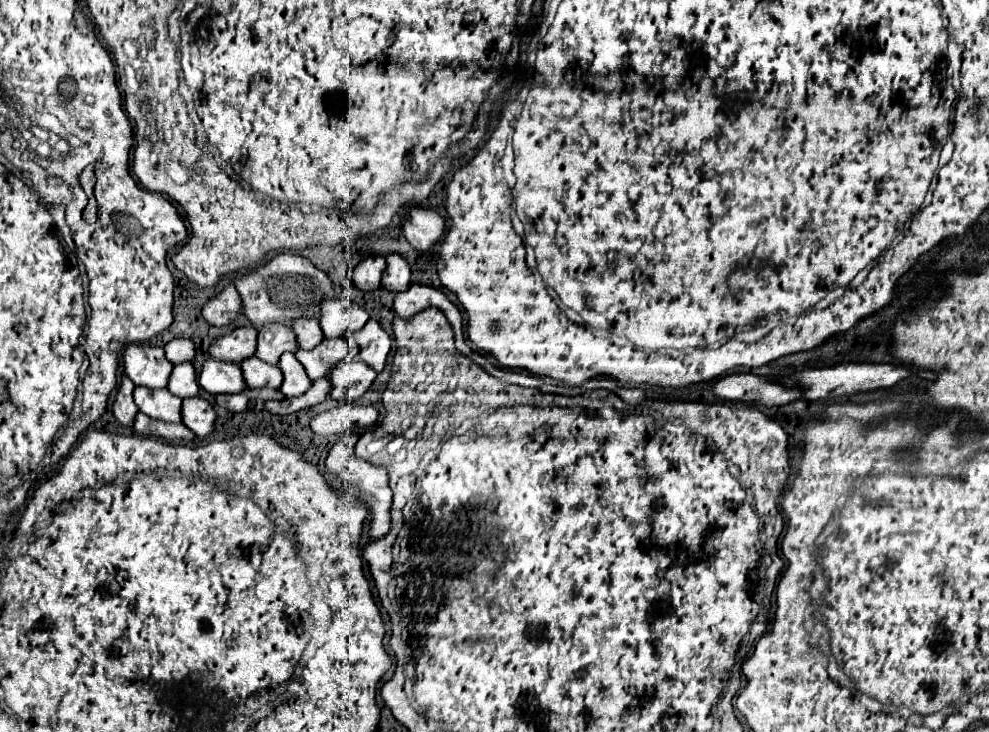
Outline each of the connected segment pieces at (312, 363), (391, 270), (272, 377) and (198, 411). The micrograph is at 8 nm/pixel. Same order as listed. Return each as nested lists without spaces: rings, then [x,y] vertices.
[[[323,338],[313,350],[297,350],[295,352],[295,358],[303,364],[307,376],[311,380],[327,376],[329,370],[337,362],[345,360],[347,356],[355,358],[357,348],[345,338]]]
[[[389,254],[381,286],[391,292],[403,292],[409,288],[409,282],[411,282],[411,270],[407,260],[401,254]]]
[[[255,356],[245,358],[239,362],[239,368],[243,368],[243,380],[247,388],[279,388],[283,382],[283,374],[277,366],[271,366]]]
[[[195,396],[195,398],[185,398],[183,400],[183,408],[181,408],[183,416],[181,422],[197,436],[197,438],[205,438],[213,432],[213,424],[215,424],[215,410],[213,406]]]

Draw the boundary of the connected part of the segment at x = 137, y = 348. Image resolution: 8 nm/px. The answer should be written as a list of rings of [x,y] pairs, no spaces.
[[[131,344],[123,352],[123,368],[135,386],[165,388],[173,364],[165,360],[165,352],[159,346]]]

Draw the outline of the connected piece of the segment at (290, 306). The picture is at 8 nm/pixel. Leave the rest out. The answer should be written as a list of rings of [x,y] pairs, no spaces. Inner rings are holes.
[[[277,254],[265,266],[251,270],[233,280],[239,296],[243,300],[243,316],[251,320],[255,328],[261,328],[271,322],[289,324],[293,318],[311,316],[315,318],[319,312],[319,304],[323,300],[335,298],[335,288],[331,278],[315,268],[309,260],[295,254]]]

